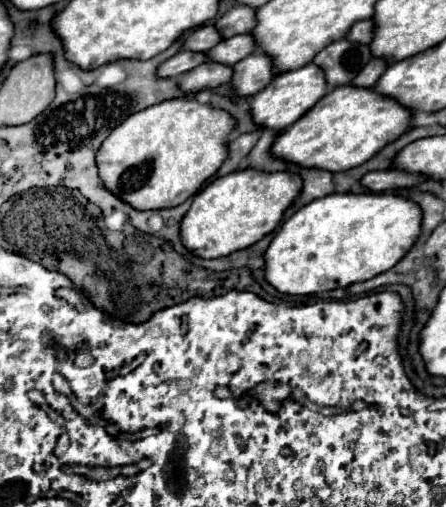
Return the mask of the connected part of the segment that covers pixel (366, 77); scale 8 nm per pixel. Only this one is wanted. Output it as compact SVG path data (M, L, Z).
M371 58L371 62L353 78L351 84L357 86L357 88L371 88L377 82L377 78L383 74L383 70L387 66L389 64L383 62L383 60L379 60L379 58Z

